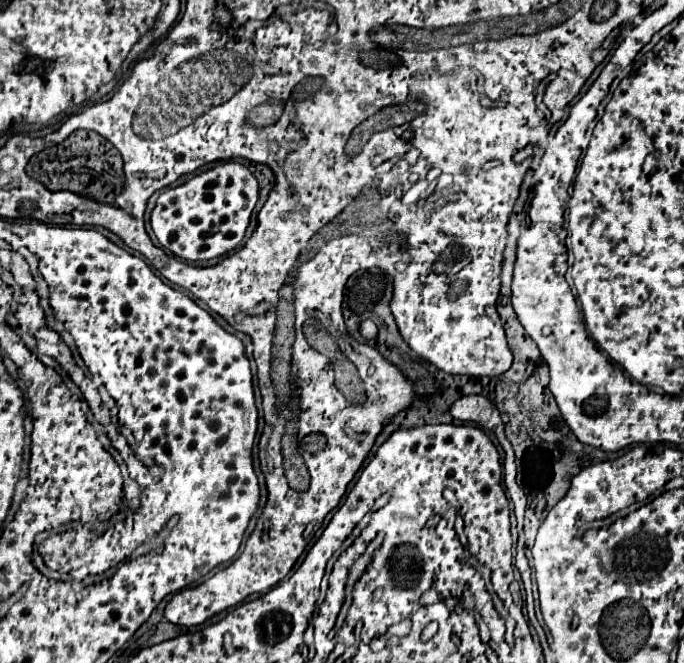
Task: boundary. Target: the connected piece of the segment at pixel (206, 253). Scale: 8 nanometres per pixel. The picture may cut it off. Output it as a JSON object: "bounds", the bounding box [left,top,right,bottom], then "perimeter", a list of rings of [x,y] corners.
{"bounds":[150,161,258,261],"perimeter":[[[228,161],[228,163],[216,165],[212,169],[206,169],[198,175],[194,175],[192,179],[188,179],[182,185],[166,189],[158,197],[158,201],[150,213],[150,225],[152,225],[152,231],[154,231],[156,239],[160,241],[160,245],[164,249],[172,251],[176,257],[186,259],[186,261],[210,261],[210,259],[216,259],[216,257],[232,251],[244,239],[246,227],[250,223],[250,213],[252,213],[256,201],[258,201],[258,181],[254,179],[254,175],[248,171],[248,167]]]}

